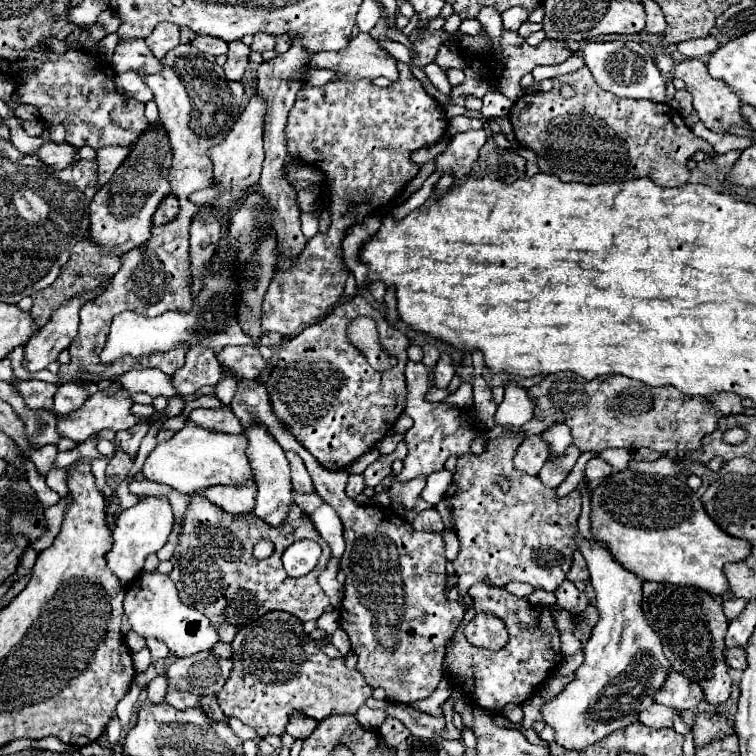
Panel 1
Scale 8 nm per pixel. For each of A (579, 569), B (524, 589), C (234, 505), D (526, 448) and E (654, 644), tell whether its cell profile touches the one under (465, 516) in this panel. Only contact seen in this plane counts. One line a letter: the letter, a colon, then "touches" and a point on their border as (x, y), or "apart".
A: touches (571, 564)
B: touches (521, 581)
C: apart
D: touches (517, 467)
E: touches (574, 539)

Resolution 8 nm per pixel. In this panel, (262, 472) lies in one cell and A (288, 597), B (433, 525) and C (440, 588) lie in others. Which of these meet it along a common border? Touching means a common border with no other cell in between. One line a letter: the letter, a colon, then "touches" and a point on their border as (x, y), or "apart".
A: touches (268, 523)
B: apart
C: touches (269, 434)

